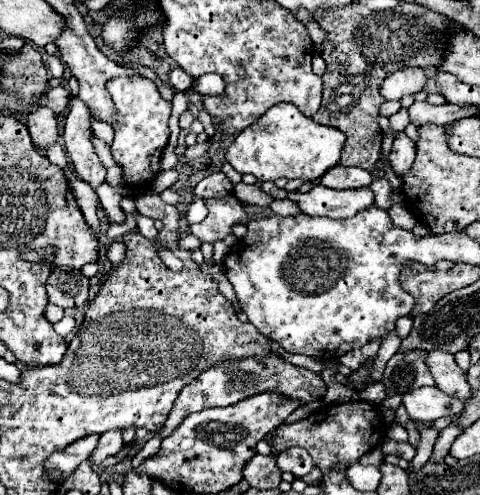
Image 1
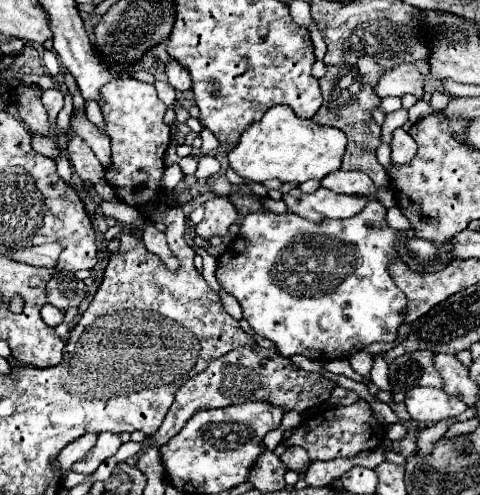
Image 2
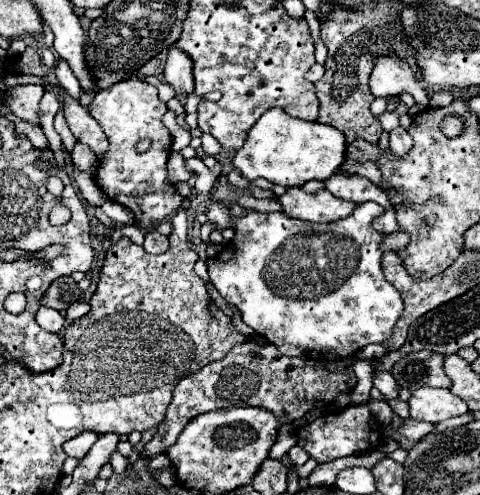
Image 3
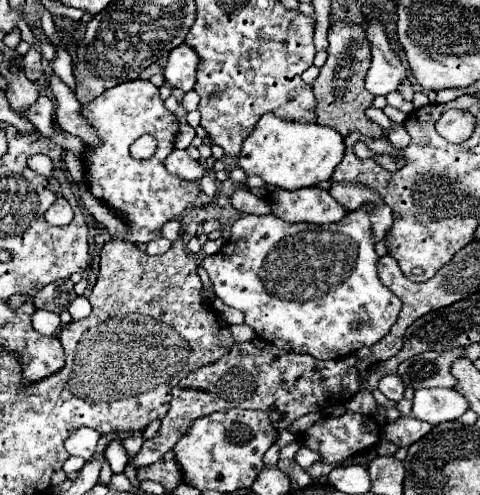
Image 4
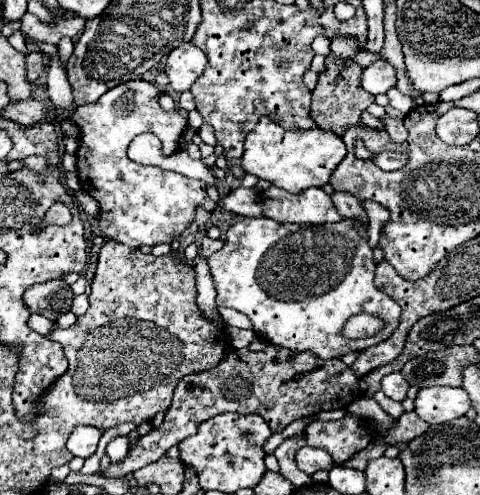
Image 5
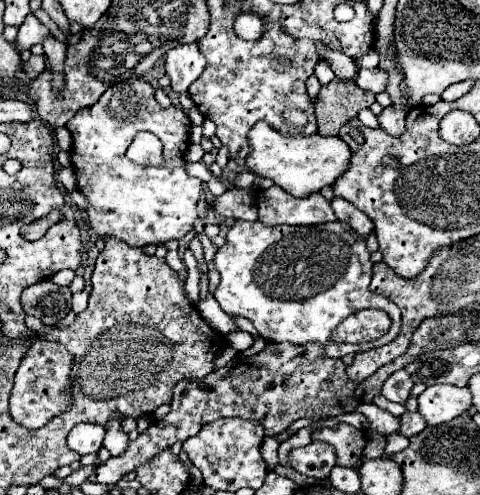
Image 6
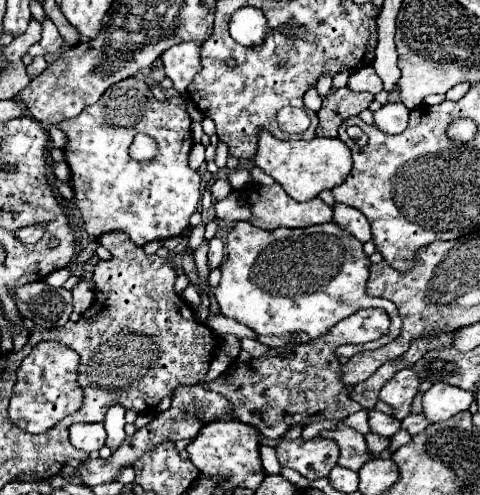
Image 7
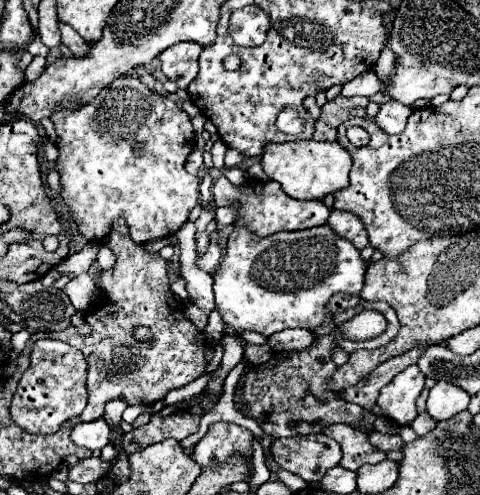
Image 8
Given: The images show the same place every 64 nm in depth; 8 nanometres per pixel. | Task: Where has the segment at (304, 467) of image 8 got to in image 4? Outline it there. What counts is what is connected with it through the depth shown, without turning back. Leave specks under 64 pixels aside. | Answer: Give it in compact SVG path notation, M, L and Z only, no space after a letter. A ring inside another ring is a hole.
M300 448L298 452L296 452L296 462L302 466L302 468L310 468L312 464L316 464L316 462L320 462L322 460L322 456L318 454L318 452L314 452L314 450L310 450L310 448Z

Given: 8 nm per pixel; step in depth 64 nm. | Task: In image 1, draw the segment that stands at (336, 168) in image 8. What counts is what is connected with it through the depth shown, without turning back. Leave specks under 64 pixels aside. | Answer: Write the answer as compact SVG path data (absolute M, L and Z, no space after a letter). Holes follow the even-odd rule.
M276 104L260 120L242 130L226 152L226 162L240 174L252 174L260 182L288 178L288 180L316 180L340 162L340 152L346 134L338 128L316 124L306 118L294 104Z

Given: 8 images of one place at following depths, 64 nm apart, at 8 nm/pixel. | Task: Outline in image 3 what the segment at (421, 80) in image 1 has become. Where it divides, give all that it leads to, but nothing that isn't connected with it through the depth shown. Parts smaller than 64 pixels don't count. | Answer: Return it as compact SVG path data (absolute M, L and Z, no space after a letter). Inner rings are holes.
M386 50L382 56L376 58L368 86L376 98L388 98L398 96L402 92L410 92L416 104L428 106L426 90L422 88L414 70L390 50Z

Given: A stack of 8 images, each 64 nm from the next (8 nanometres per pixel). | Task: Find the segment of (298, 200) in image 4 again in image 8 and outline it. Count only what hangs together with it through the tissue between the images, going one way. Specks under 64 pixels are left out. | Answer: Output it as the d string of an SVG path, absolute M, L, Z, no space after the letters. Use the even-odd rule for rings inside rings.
M220 176L212 186L212 194L214 194L216 206L232 206L238 212L234 226L246 228L260 238L272 236L282 230L290 232L290 230L304 230L304 228L322 226L322 224L326 224L326 220L330 216L330 210L324 206L322 200L294 200L294 198L286 196L282 192L280 184L274 180L260 182L260 180L248 178L242 186L234 186L228 182L226 176Z

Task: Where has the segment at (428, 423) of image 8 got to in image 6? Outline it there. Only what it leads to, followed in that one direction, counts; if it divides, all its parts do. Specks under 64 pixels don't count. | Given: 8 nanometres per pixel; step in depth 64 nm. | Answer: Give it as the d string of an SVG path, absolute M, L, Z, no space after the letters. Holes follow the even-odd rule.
M404 412L402 414L402 428L400 428L400 434L402 436L414 436L418 432L422 432L426 428L426 420L418 414L418 412Z

